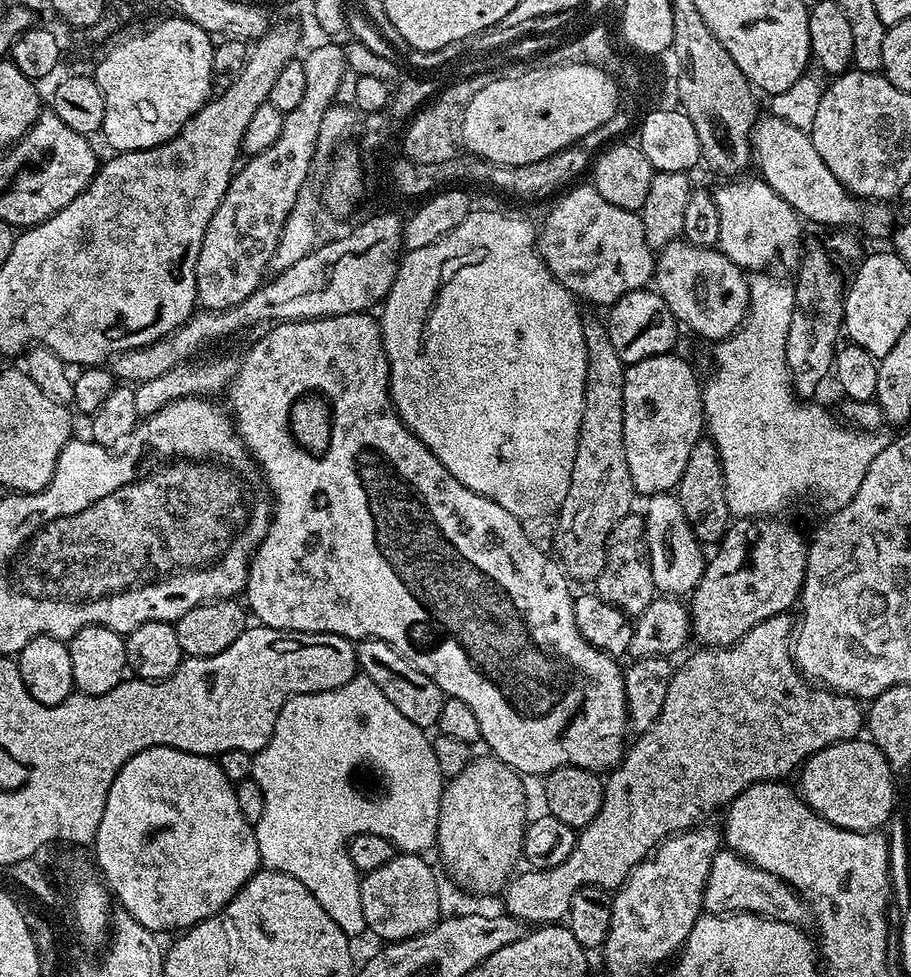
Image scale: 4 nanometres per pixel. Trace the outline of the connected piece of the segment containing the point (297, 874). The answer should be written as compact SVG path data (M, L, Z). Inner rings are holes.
M357 674L353 680L346 682L346 686L341 688L325 692L307 692L301 696L288 697L274 722L274 734L270 734L270 742L266 742L264 749L252 757L251 779L256 780L258 786L262 786L262 798L266 798L266 807L262 809L262 818L254 826L261 865L267 871L290 874L290 878L298 878L298 882L302 882L302 886L306 886L306 890L310 890L310 894L314 894L314 898L322 906L322 910L326 910L326 914L330 914L330 918L334 918L334 922L338 922L338 930L342 930L350 938L365 935L366 932L366 918L362 914L362 902L360 901L362 876L356 871L354 862L350 862L350 854L348 853L352 837L374 834L388 840L404 854L427 853L427 848L431 849L436 843L438 810L440 809L440 799L444 793L446 777L442 774L442 770L438 770L438 758L434 758L432 740L428 735L429 733L425 729L410 722L410 718L404 717L398 711L398 706L394 706L394 702L390 702L390 698L386 698L386 694L382 694L382 690L378 690L378 686L374 686L374 682L370 682L368 676Z

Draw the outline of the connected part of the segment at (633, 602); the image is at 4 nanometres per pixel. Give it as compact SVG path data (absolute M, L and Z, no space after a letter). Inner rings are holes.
M630 514L614 526L608 539L608 553L602 574L594 581L594 591L601 596L610 606L622 610L630 618L643 614L646 606L657 599L658 593L654 586L652 567L648 543L644 537L644 517L640 514Z

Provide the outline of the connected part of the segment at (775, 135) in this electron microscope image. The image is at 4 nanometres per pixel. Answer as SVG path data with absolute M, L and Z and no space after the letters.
M761 115L752 126L752 159L759 179L765 180L805 221L847 226L852 230L861 228L872 240L893 235L894 212L892 216L888 209L891 207L884 202L862 200L847 192L844 184L830 174L830 166L818 158L818 150L814 150L811 135L807 131L792 126L780 117Z

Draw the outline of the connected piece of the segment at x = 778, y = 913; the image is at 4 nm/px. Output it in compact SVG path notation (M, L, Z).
M727 846L721 847L720 851L714 854L708 881L704 887L704 904L702 908L705 913L713 916L750 912L753 916L767 916L769 920L777 920L778 922L786 922L797 926L803 925L804 916L806 920L806 905L800 899L800 895L787 882L758 866L754 866Z

